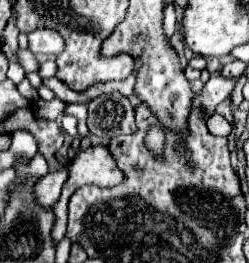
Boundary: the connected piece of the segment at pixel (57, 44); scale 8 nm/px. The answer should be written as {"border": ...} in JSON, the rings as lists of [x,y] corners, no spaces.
{"border":[[[38,28],[36,32],[28,34],[30,50],[44,52],[44,54],[60,54],[64,48],[64,38],[50,28]]]}

